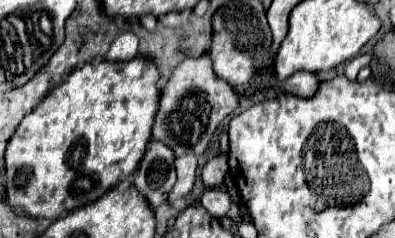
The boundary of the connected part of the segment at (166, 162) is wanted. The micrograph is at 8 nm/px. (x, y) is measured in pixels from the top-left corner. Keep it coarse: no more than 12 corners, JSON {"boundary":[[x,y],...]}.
{"boundary":[[151,141],[133,185],[153,209],[175,185],[175,153]]}

